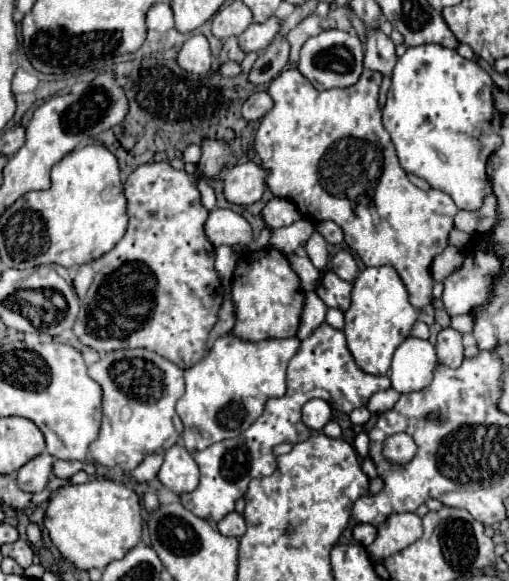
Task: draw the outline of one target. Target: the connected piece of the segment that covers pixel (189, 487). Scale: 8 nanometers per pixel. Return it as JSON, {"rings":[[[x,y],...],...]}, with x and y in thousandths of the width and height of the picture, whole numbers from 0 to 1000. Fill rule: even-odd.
{"rings":[[[342,766],[322,783],[322,797],[310,811],[310,824],[346,852],[365,852],[389,838],[393,811],[377,783],[358,766]]]}

